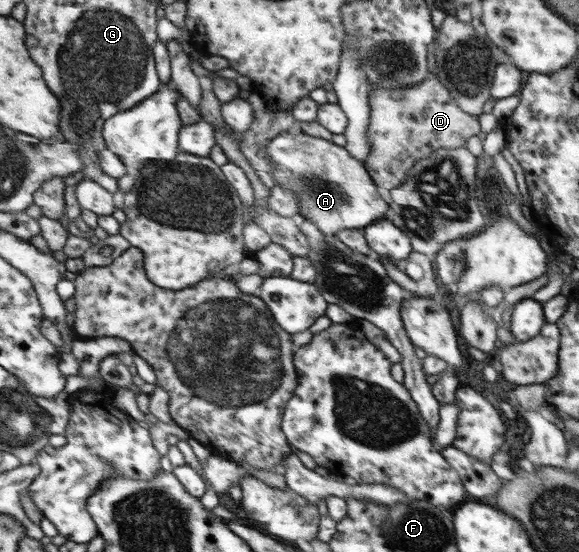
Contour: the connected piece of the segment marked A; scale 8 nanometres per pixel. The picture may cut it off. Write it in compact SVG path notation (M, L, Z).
M284 132L269 143L269 156L273 161L273 173L270 174L275 181L274 185L294 191L301 205L299 218L313 221L326 235L337 235L343 229L364 229L380 219L385 219L384 215L390 211L387 193L378 188L365 164L345 146L312 137L304 132Z

